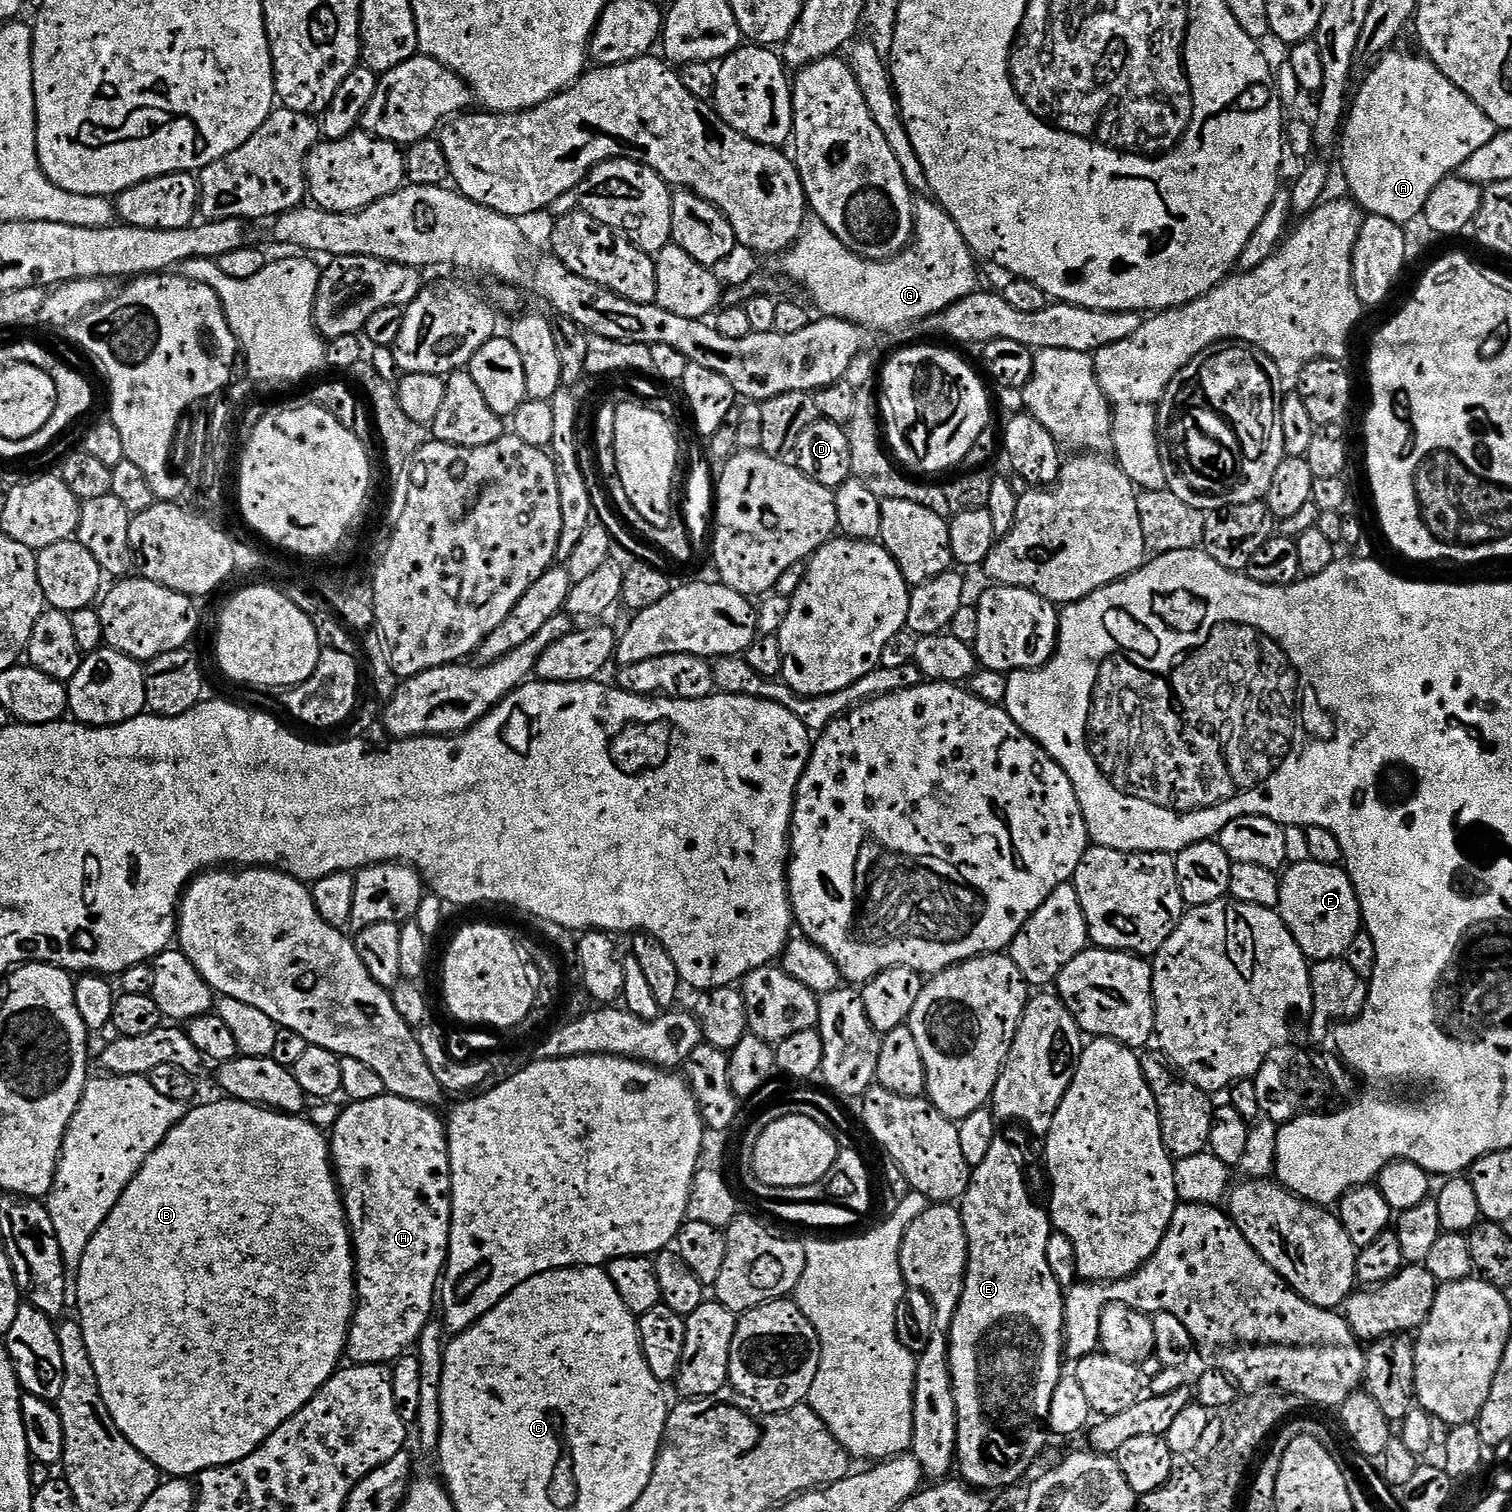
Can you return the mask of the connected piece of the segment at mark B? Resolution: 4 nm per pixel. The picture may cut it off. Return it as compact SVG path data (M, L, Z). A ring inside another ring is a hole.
M221 1098L213 1104L200 1104L197 1108L189 1107L188 1113L177 1119L175 1126L166 1134L166 1138L150 1154L150 1158L138 1170L138 1174L126 1186L122 1198L110 1210L106 1222L90 1238L90 1246L86 1246L86 1254L82 1254L82 1262L74 1276L74 1304L80 1311L78 1323L82 1330L82 1338L86 1340L86 1354L90 1356L90 1366L94 1368L96 1385L100 1391L102 1402L114 1422L114 1426L124 1437L131 1442L134 1450L152 1463L155 1468L168 1478L196 1478L201 1472L211 1468L227 1468L233 1464L239 1464L246 1457L256 1452L255 1448L265 1439L271 1437L272 1432L285 1424L298 1410L302 1410L312 1399L314 1394L330 1379L341 1367L340 1362L346 1352L348 1341L348 1325L352 1322L352 1314L356 1306L356 1262L352 1250L352 1234L348 1231L348 1218L344 1215L344 1201L340 1199L340 1190L336 1187L336 1178L332 1171L332 1158L330 1155L330 1140L311 1124L299 1115L283 1115L277 1111L269 1111L265 1107L257 1107L255 1104L246 1104L242 1101L231 1098Z

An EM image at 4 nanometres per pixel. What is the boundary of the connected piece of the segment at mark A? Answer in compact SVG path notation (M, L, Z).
M1389 50L1384 52L1371 65L1372 73L1364 80L1364 85L1355 92L1350 100L1350 107L1346 112L1346 119L1342 125L1342 135L1338 140L1338 153L1340 152L1340 168L1344 171L1344 180L1348 183L1351 199L1359 204L1361 209L1367 215L1381 216L1382 218L1390 218L1390 222L1401 226L1408 226L1412 219L1419 217L1426 206L1426 198L1430 198L1430 194L1434 190L1434 186L1438 186L1443 180L1449 179L1464 162L1476 150L1482 150L1482 146L1486 146L1486 142L1490 142L1490 138L1494 138L1497 134L1496 123L1490 118L1486 118L1484 111L1472 101L1468 95L1462 90L1458 90L1458 86L1454 86L1454 82L1450 82L1450 78L1446 78L1446 74L1442 74L1437 70L1432 61L1427 58L1419 58L1420 60L1411 60L1408 56L1403 56L1397 50Z

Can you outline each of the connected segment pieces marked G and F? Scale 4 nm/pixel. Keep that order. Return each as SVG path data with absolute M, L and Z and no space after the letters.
M917 203L914 208L914 239L911 245L892 260L877 262L854 255L844 248L842 242L821 220L813 219L805 223L804 230L795 244L779 257L780 268L797 284L804 288L812 299L811 307L817 308L819 315L833 320L848 320L865 330L872 328L900 328L903 324L923 322L929 316L946 310L952 303L966 298L977 291L976 268L972 265L974 253L962 238L956 223L947 212L935 203Z
M1303 859L1302 870L1306 870L1306 878L1302 878L1304 884L1304 896L1306 900L1298 906L1302 908L1288 908L1292 904L1279 902L1278 911L1284 919L1284 924L1290 930L1290 934L1295 938L1296 945L1299 946L1308 957L1309 961L1335 960L1345 955L1344 951L1356 940L1356 935L1361 935L1362 921L1360 918L1360 900L1356 897L1354 886L1350 882L1347 872L1343 867L1332 864L1323 864L1320 860Z

